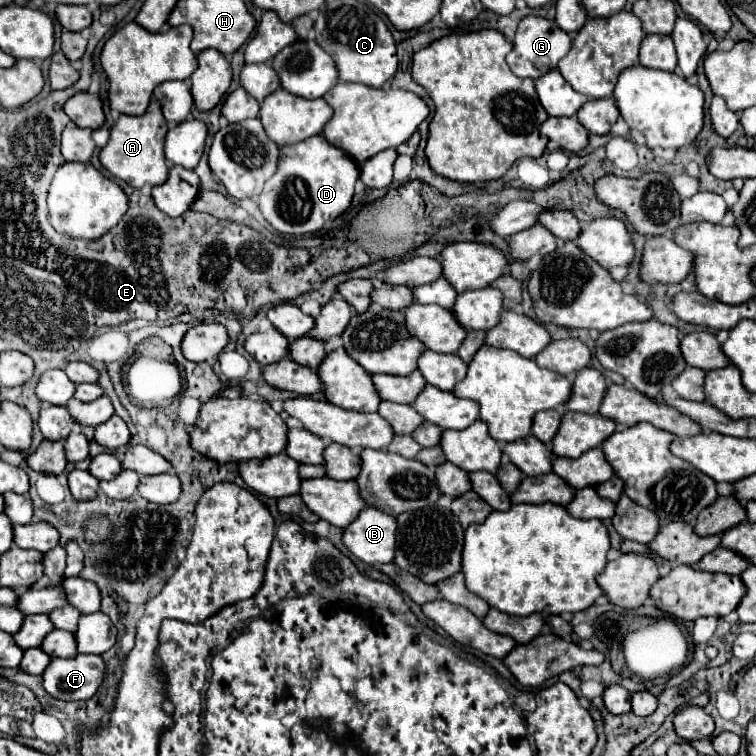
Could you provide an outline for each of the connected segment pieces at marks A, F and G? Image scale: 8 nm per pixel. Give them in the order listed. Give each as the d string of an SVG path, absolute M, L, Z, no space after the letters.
M152 102L142 116L128 116L122 114L118 122L112 128L110 142L100 152L102 166L116 178L124 180L132 188L142 188L144 184L164 184L168 180L168 166L164 158L164 138L166 138L168 126L162 116L160 104Z
M92 654L52 658L42 678L44 690L58 700L88 700L104 680L104 660Z
M526 16L518 24L516 38L514 38L514 48L506 56L506 62L518 78L538 80L546 72L554 70L556 64L564 58L564 54L568 50L570 50L570 36L564 30L560 30L554 20L546 20L546 18L538 18L538 16Z

